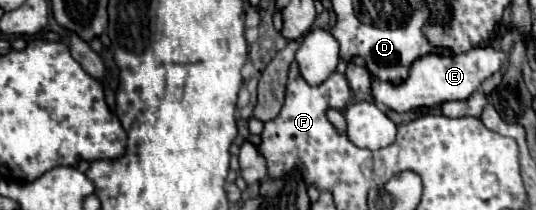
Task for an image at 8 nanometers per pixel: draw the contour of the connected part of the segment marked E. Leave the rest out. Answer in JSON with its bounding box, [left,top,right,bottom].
[372,46,508,112]

